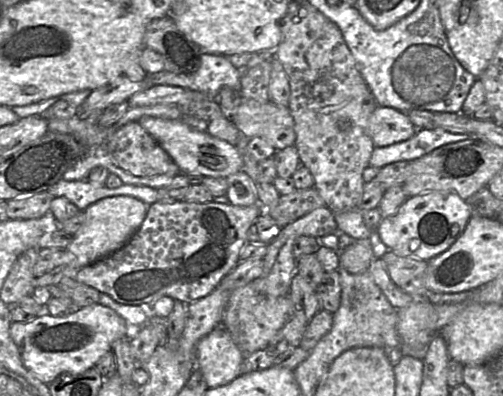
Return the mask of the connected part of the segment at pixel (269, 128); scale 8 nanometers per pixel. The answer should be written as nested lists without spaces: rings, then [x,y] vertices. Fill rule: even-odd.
[[[241,98],[231,120],[246,138],[263,138],[275,151],[295,145],[294,123],[286,106]]]

